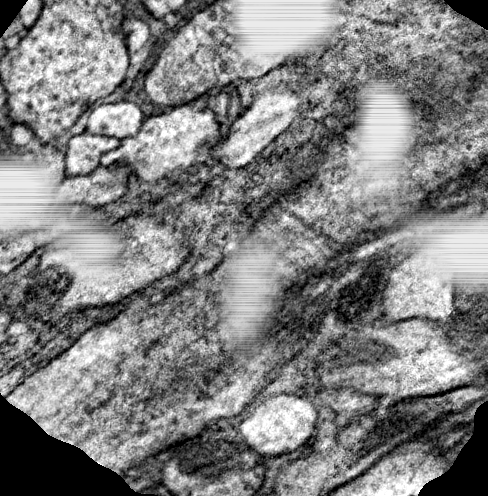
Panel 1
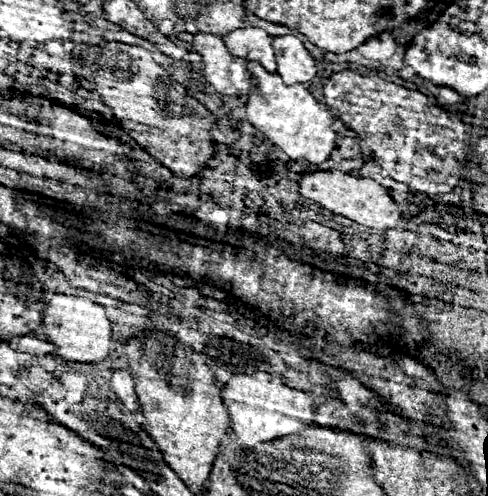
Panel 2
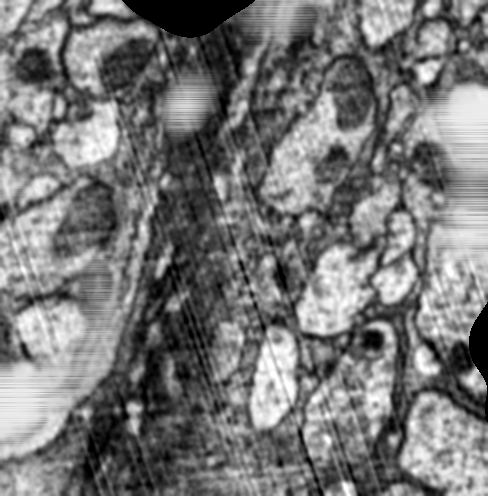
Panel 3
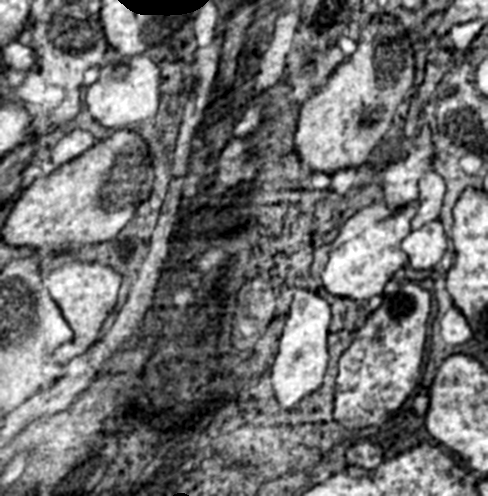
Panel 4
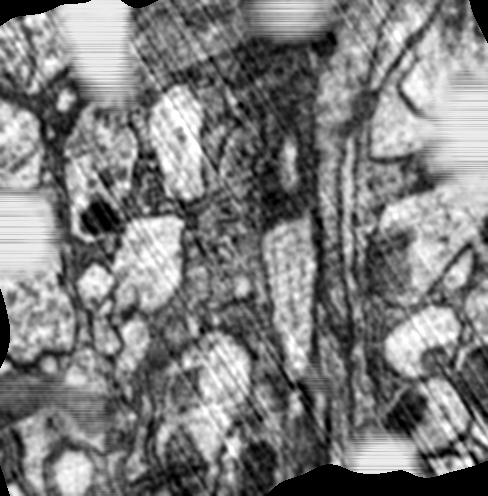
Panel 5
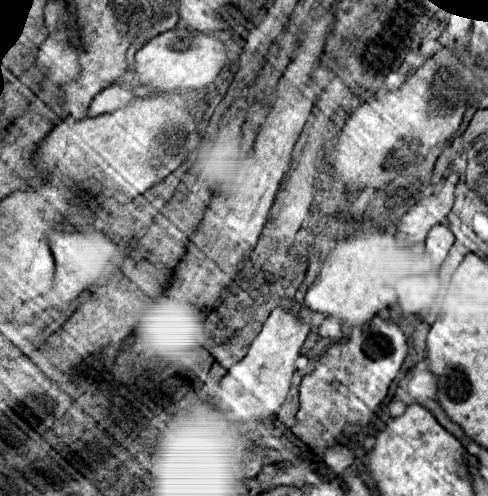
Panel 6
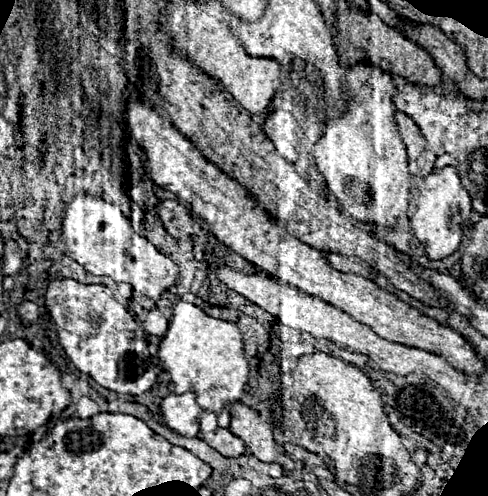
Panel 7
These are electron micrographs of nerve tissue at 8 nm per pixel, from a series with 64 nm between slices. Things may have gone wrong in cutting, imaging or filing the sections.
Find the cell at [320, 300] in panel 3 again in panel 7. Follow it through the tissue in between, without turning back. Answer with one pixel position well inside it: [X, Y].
[202, 355]

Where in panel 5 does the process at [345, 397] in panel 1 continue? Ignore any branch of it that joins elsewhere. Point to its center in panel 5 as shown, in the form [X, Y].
[456, 277]

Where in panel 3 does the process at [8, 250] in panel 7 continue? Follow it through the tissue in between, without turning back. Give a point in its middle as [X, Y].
[343, 493]

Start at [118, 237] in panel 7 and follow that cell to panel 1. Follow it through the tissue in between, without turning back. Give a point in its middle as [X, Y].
[270, 114]

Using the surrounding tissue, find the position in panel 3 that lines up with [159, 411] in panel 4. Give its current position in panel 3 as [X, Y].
[130, 450]

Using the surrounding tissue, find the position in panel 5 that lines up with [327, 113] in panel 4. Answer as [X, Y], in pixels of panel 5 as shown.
[226, 380]

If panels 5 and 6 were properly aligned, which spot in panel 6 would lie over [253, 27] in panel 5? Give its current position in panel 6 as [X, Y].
[141, 418]

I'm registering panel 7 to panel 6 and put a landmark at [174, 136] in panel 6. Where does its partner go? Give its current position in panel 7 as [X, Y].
[364, 193]

